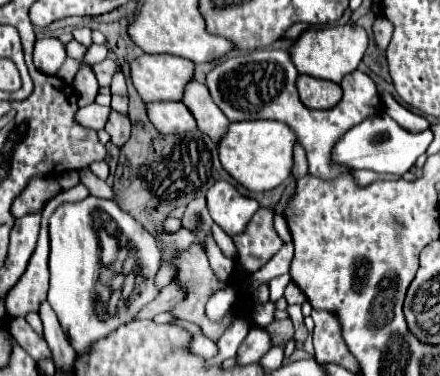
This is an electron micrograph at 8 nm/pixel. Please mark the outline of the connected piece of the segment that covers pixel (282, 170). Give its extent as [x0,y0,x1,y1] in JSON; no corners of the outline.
[219,120,295,192]

